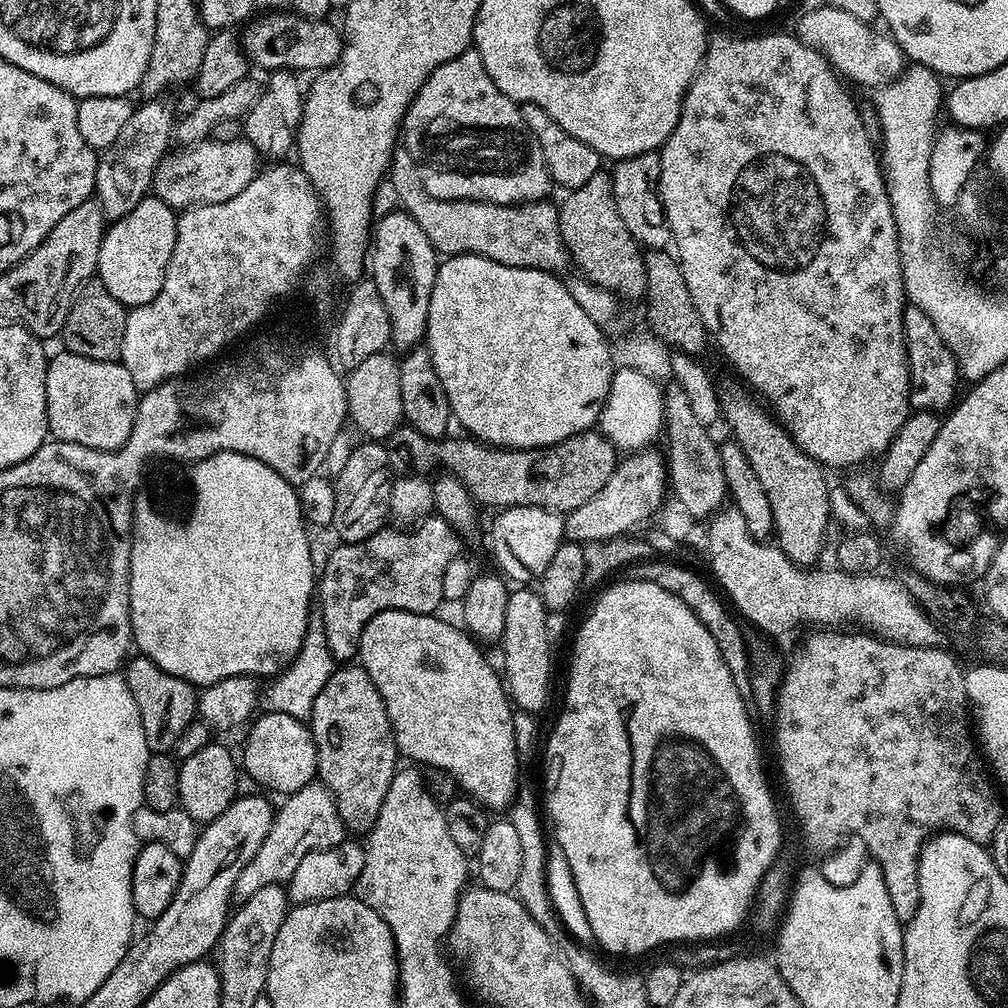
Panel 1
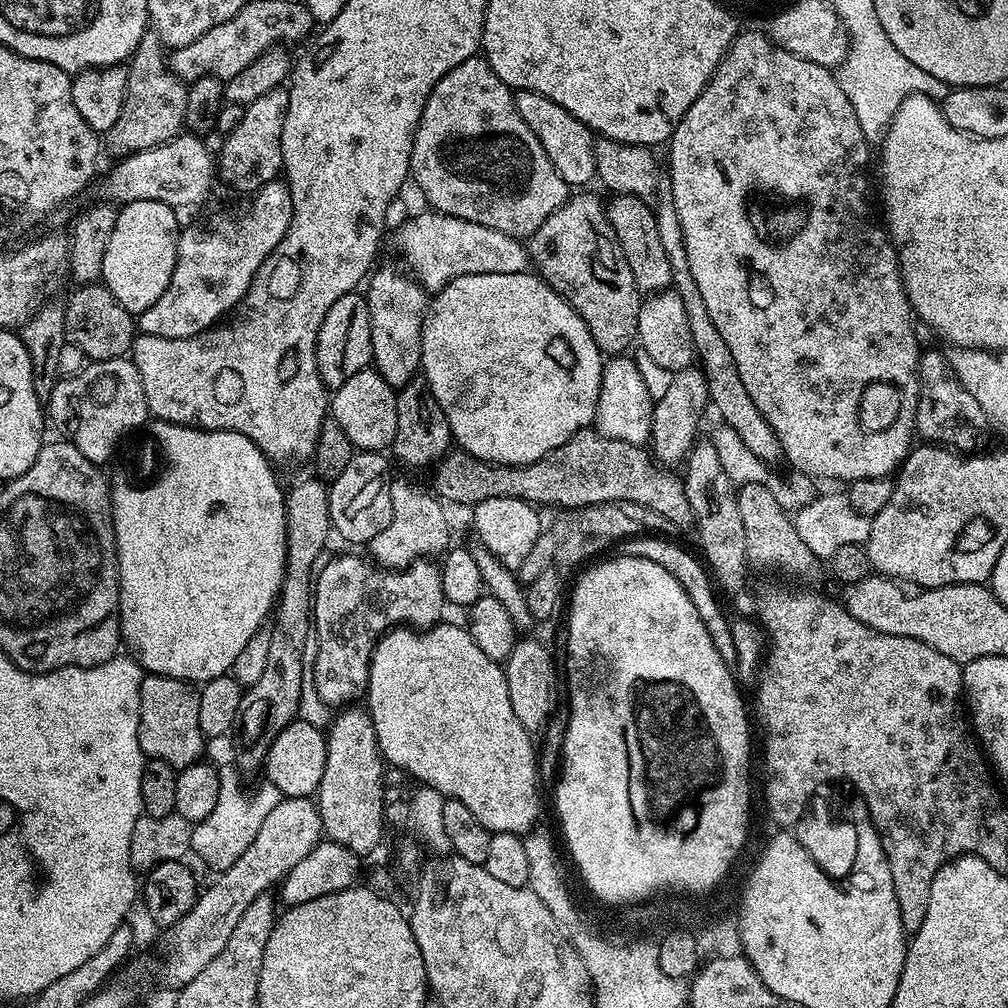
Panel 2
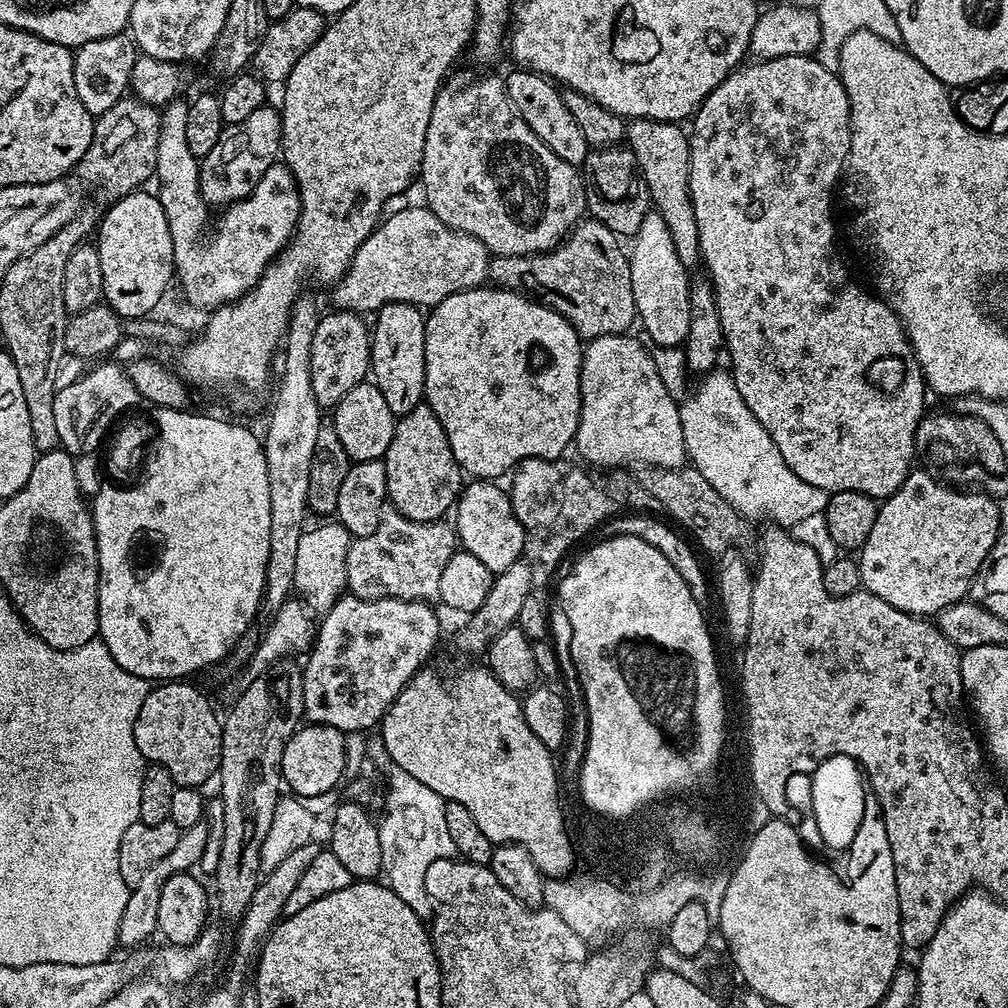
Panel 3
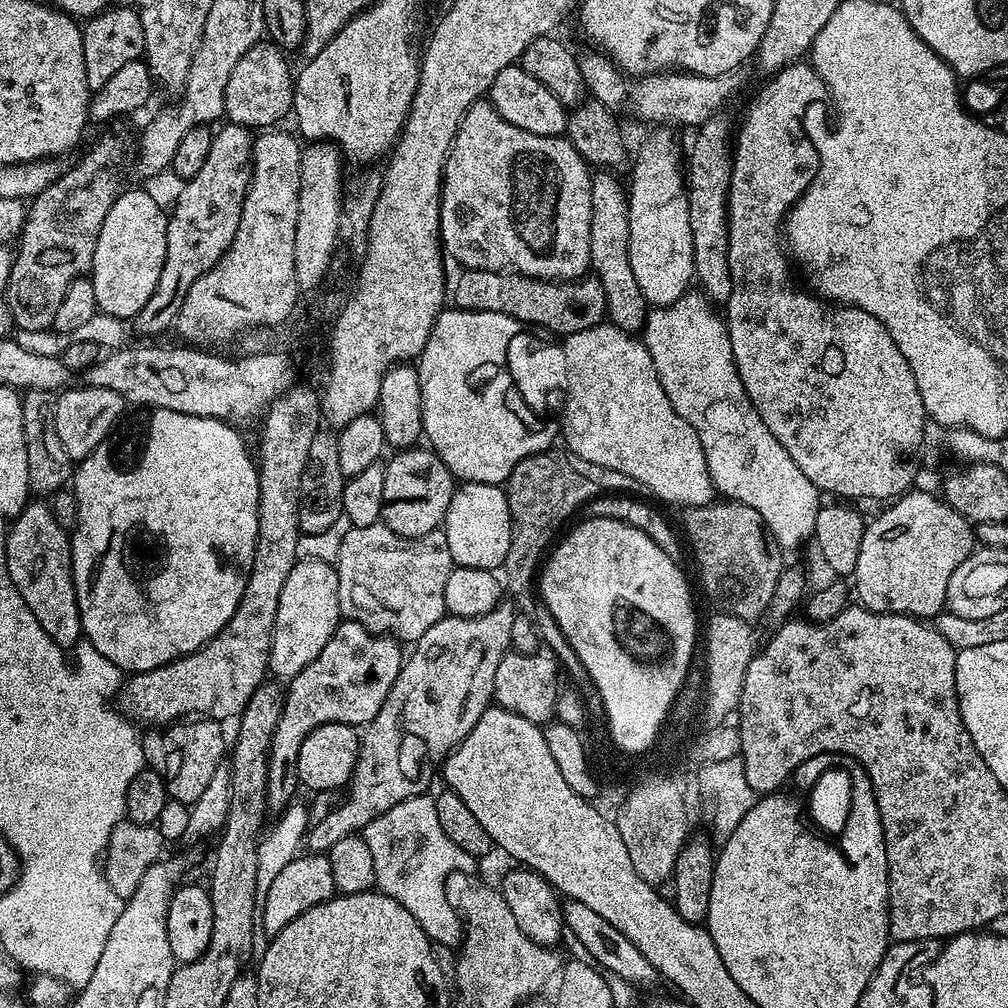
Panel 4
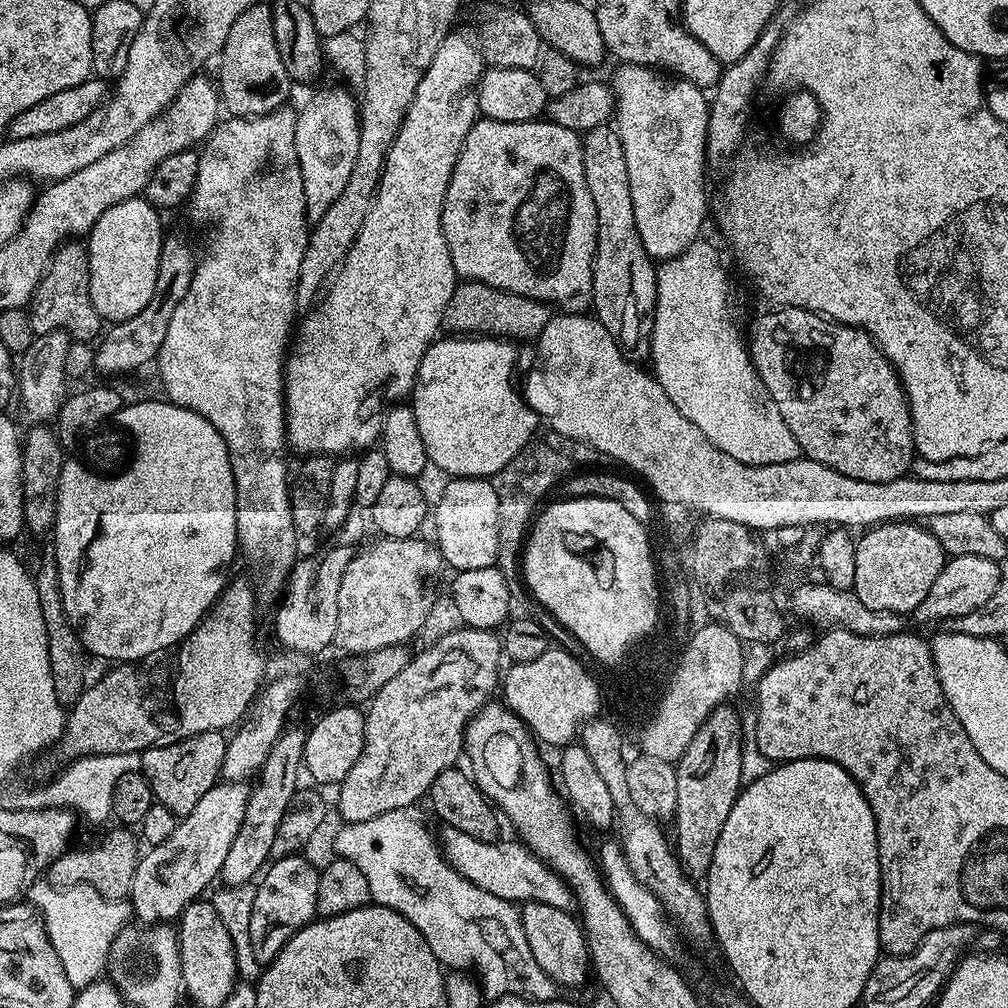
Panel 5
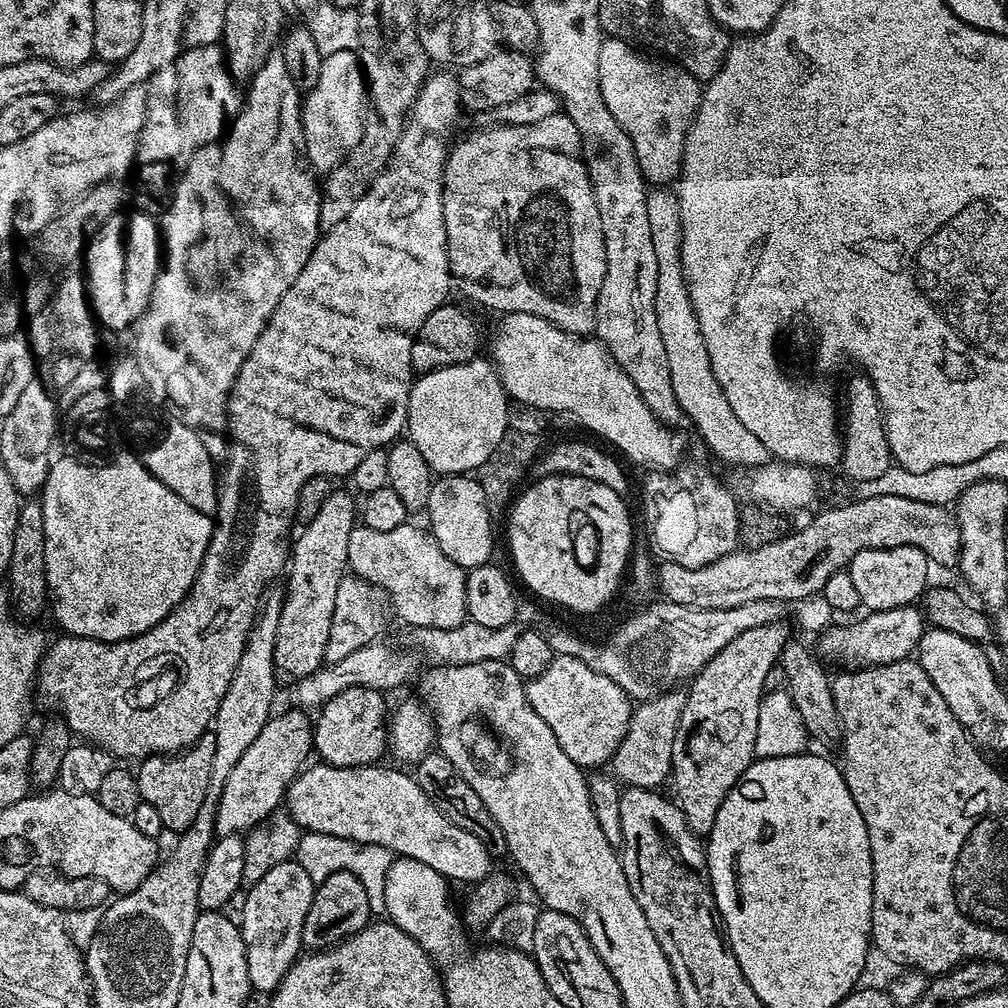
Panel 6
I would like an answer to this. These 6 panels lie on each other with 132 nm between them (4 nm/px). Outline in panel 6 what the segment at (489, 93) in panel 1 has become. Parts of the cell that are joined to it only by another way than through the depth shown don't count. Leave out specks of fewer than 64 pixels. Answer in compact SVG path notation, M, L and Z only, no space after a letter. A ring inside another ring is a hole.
M557 114L542 118L542 122L534 122L530 126L501 124L489 129L489 132L474 133L457 148L455 145L449 151L448 163L444 165L444 221L452 279L474 303L481 304L484 308L493 308L499 314L534 314L538 318L546 318L546 322L571 336L591 337L596 330L596 307L598 294L602 290L602 278L606 278L606 242L602 234L602 218L598 218L598 202L590 186L584 157L580 155L578 126L574 126L568 116Z

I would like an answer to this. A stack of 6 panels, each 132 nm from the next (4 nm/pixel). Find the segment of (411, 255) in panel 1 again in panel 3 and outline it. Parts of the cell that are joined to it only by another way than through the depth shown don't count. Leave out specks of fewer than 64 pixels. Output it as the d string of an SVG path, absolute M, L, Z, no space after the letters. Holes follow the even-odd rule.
M385 304L375 313L376 328L370 332L371 367L370 376L378 390L382 390L382 398L386 398L386 406L397 418L410 414L424 400L424 375L426 374L426 330L425 313L413 304Z

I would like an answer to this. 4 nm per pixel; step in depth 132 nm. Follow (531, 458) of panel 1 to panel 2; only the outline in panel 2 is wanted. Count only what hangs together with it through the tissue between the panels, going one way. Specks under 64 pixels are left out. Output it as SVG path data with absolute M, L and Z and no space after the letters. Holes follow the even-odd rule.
M595 427L578 430L570 442L562 442L558 450L550 450L550 454L538 458L533 464L517 468L487 464L469 452L452 450L435 465L434 471L431 491L449 505L475 506L486 502L486 498L518 498L532 506L557 504L560 508L579 510L592 504L627 502L629 505L641 504L660 516L669 516L676 524L684 519L687 521L690 516L684 482L677 473L676 476L672 473L675 471L657 466L647 447L606 438Z

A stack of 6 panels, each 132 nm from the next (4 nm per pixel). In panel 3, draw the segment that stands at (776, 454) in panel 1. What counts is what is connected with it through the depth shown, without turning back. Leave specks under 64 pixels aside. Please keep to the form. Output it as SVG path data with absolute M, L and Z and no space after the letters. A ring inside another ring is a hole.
M630 120L626 124L626 144L631 148L636 167L648 187L648 199L651 207L666 222L666 230L670 230L670 238L674 238L674 250L678 250L678 258L682 258L682 266L689 270L701 267L700 243L698 242L698 218L694 216L694 202L690 198L690 146L689 133L684 132L679 123L667 120Z

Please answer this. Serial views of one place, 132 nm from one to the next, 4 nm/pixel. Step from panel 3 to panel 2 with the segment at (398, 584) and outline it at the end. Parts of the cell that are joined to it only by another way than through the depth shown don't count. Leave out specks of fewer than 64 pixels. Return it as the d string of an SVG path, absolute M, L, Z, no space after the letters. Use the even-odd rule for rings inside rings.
M400 478L393 479L390 486L390 506L390 526L386 526L382 534L374 534L374 538L366 545L367 551L372 551L371 559L379 567L385 570L408 568L418 559L436 558L436 555L439 557L449 551L448 516L444 513L445 505L431 491L423 492L422 489L415 488Z

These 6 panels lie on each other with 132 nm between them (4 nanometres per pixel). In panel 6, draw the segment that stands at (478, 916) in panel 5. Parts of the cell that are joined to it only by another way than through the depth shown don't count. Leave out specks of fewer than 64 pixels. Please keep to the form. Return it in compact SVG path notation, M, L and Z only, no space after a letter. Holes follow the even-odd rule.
M304 832L300 837L300 845L294 856L302 866L302 870L306 870L306 874L310 874L313 882L330 878L330 874L335 872L354 874L354 878L358 878L358 882L362 882L362 886L366 888L366 898L370 898L373 913L384 912L386 874L394 859L394 854L390 850L373 844L359 844L346 838L334 838L330 834Z

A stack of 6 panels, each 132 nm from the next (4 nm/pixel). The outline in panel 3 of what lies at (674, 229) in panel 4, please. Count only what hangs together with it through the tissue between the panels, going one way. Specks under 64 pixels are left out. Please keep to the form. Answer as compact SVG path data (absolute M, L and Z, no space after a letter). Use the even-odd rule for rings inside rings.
M649 210L646 218L642 218L642 226L635 236L631 237L630 286L636 299L636 315L639 323L644 323L653 345L662 348L680 348L690 330L690 287L689 269L682 266L682 258L678 258L678 250L674 250L674 238L670 238L670 230L666 230L666 222L655 212Z

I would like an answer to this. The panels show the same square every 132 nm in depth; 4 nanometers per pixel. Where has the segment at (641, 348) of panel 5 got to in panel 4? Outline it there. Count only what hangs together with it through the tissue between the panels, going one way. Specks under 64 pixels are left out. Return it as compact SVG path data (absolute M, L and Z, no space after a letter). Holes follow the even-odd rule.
M600 170L592 177L592 217L590 218L590 265L595 279L600 281L606 294L607 319L617 324L623 332L636 334L644 327L648 319L650 305L645 300L642 290L638 290L638 282L634 279L634 270L630 270L630 218L628 217L628 194L625 185L615 180L613 173Z

